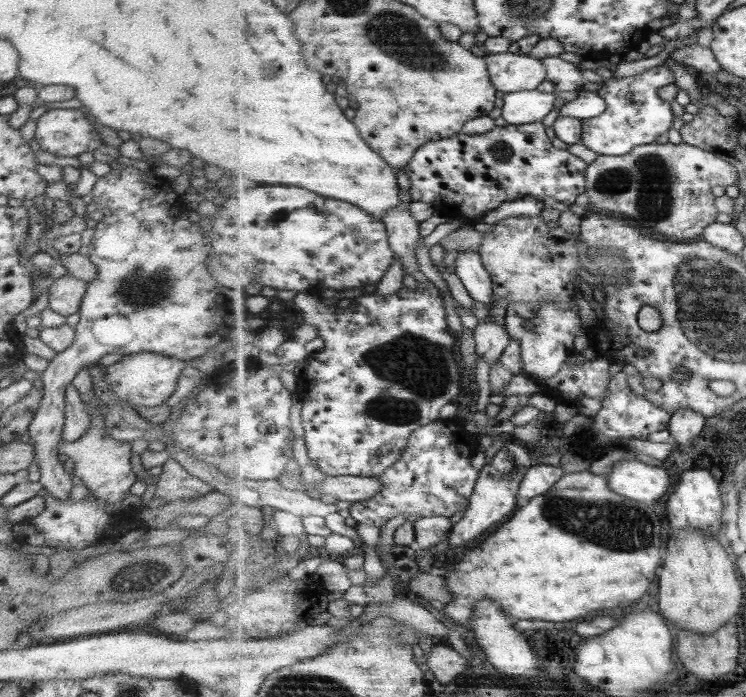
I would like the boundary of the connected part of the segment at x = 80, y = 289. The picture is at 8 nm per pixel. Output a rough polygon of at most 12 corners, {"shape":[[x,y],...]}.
{"shape":[[67,273],[50,285],[48,307],[78,313],[86,281]]}

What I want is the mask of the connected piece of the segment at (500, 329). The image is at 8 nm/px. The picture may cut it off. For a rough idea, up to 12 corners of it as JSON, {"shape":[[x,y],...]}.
{"shape":[[491,316],[478,324],[476,353],[490,366],[513,341]]}

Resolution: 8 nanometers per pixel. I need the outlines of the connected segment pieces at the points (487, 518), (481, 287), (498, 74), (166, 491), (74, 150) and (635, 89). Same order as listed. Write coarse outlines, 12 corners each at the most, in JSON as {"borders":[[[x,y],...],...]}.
{"borders":[[[508,443],[481,471],[471,507],[450,536],[478,542],[517,512],[534,467],[531,448]],[[479,252],[458,255],[457,273],[490,306],[495,282]],[[491,53],[492,82],[507,95],[539,89],[544,61],[530,54]],[[167,461],[156,486],[166,502],[208,495],[212,486]],[[48,110],[37,120],[41,149],[94,152],[103,142],[86,111]],[[666,65],[611,78],[602,116],[585,120],[584,143],[624,156],[674,126],[660,88]]]}

